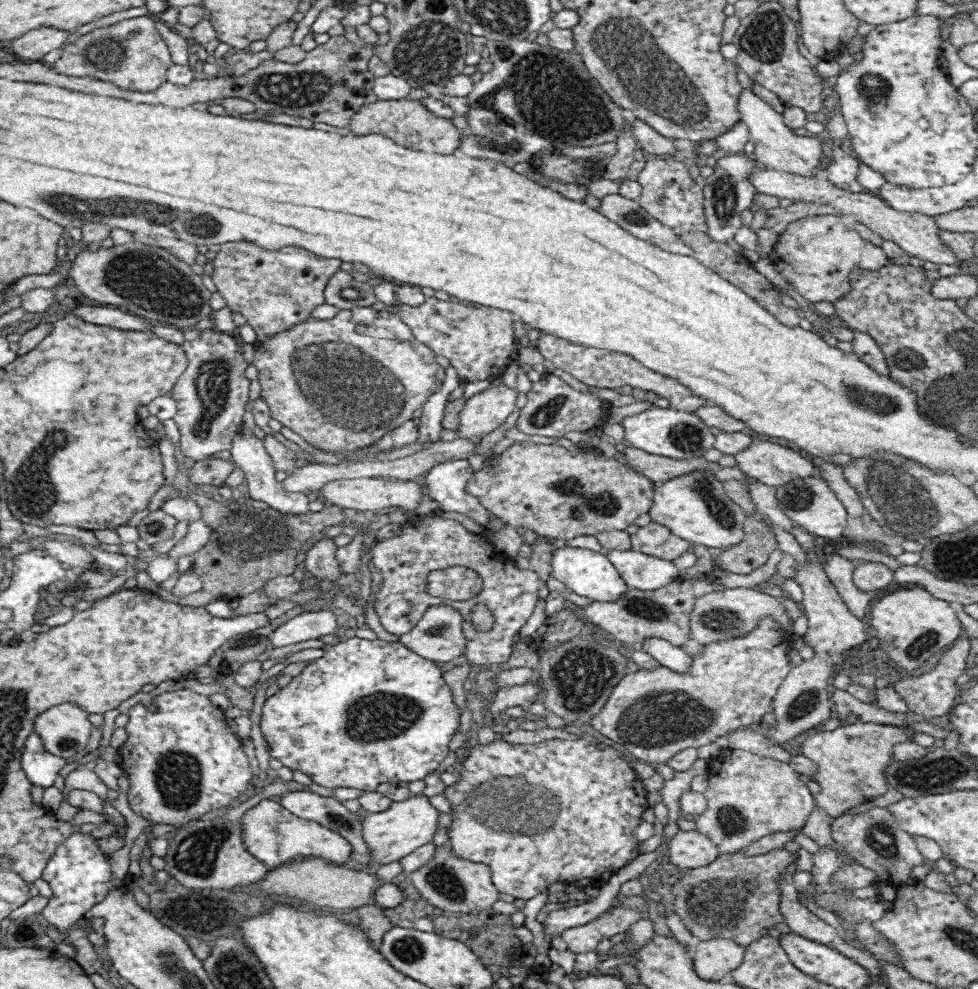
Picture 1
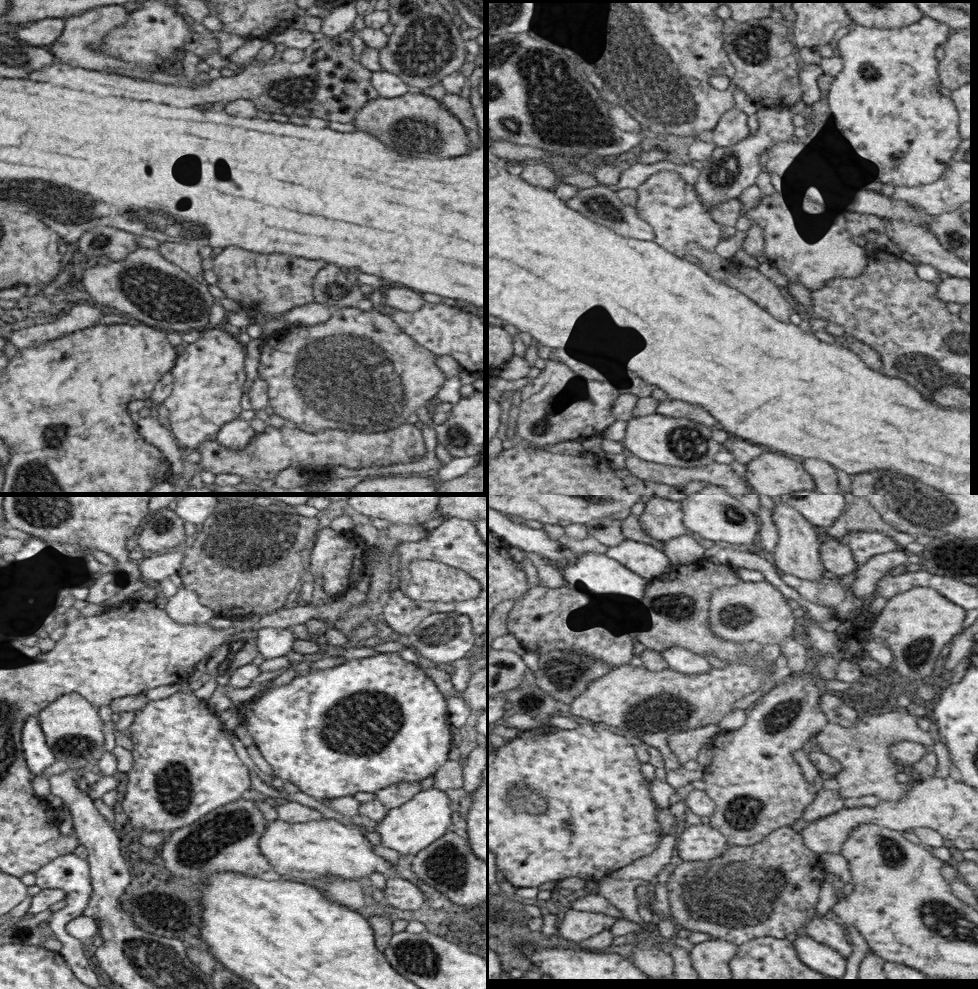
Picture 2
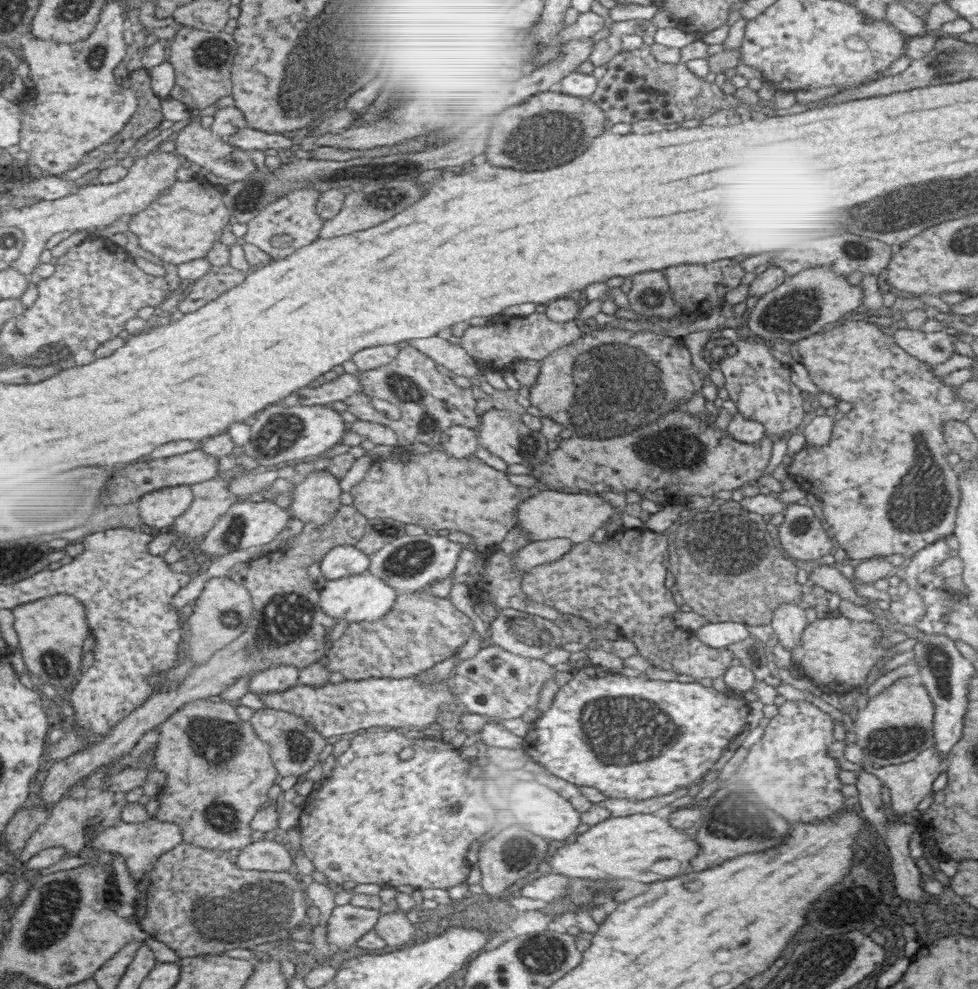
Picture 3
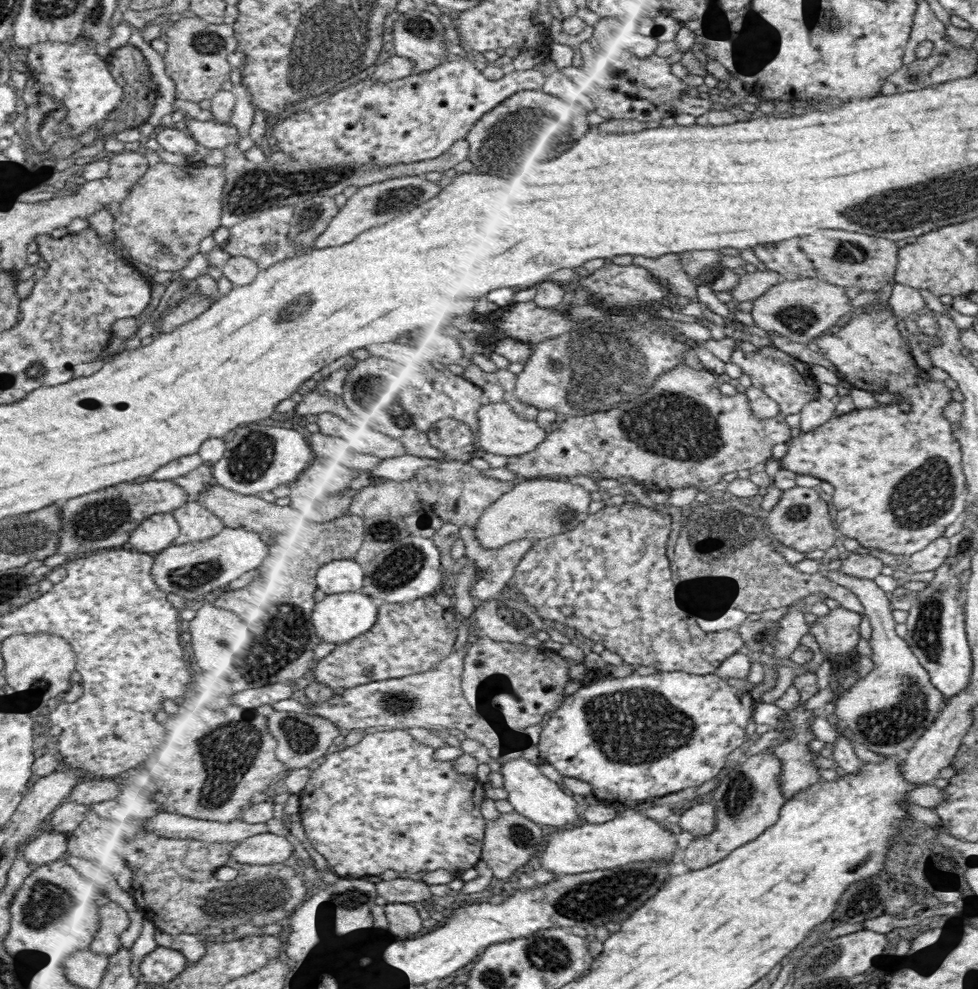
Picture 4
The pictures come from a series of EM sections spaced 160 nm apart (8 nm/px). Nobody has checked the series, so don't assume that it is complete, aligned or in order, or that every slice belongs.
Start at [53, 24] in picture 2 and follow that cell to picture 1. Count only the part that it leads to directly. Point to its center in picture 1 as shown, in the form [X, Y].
[38, 42]

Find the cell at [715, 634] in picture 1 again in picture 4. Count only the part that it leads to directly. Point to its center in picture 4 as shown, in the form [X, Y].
[212, 630]

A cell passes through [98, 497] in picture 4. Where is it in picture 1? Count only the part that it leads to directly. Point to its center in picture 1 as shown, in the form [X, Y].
[769, 464]

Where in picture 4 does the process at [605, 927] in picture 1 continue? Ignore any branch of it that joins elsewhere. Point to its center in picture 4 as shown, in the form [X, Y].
[402, 920]

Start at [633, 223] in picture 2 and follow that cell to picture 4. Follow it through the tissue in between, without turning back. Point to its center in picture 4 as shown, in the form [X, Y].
[380, 203]

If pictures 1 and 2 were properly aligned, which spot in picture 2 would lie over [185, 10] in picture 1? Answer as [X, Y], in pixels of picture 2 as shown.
[179, 7]

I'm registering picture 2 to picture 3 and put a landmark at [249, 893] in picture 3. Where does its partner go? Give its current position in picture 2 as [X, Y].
[727, 882]

